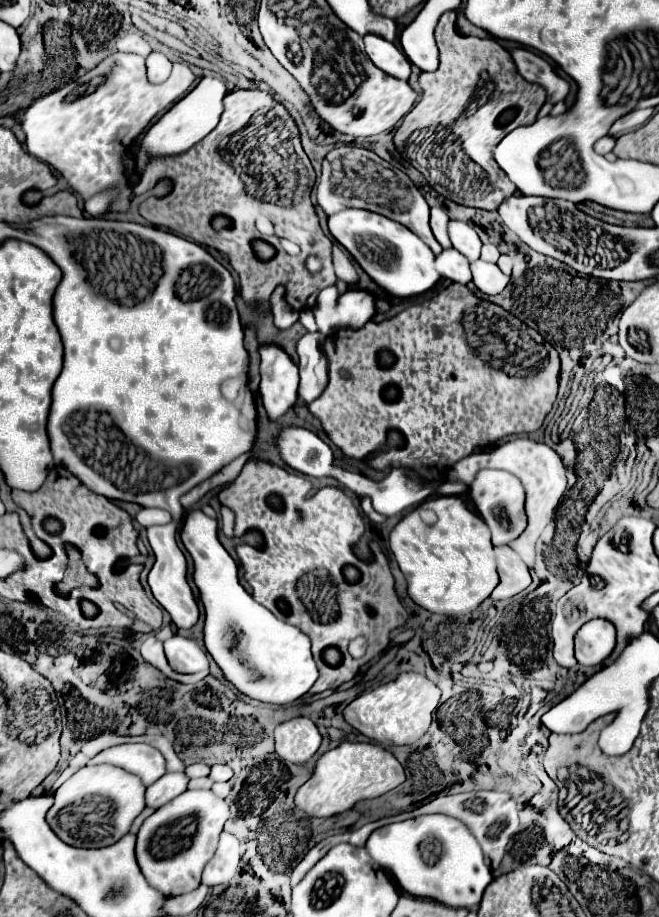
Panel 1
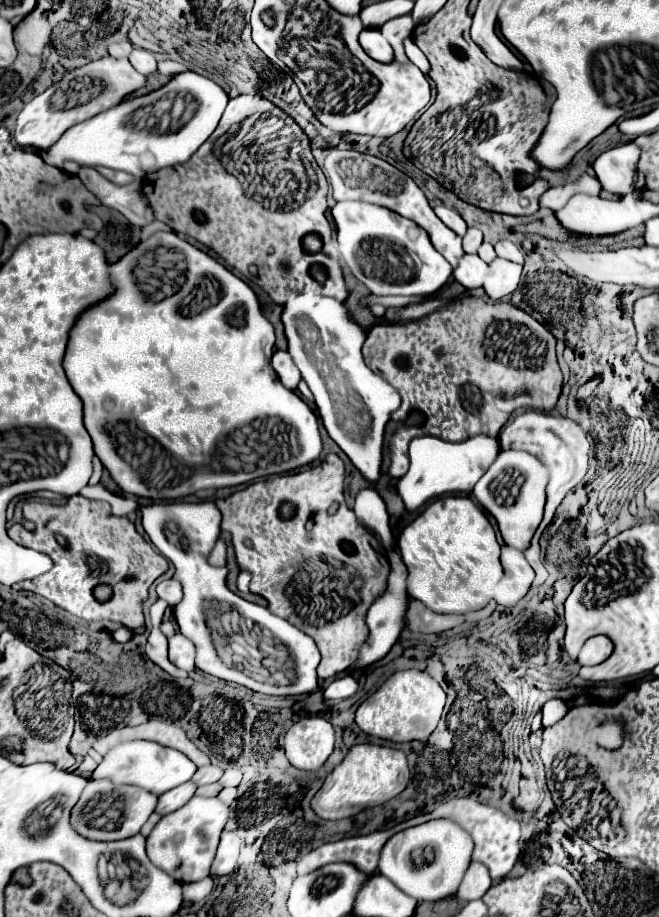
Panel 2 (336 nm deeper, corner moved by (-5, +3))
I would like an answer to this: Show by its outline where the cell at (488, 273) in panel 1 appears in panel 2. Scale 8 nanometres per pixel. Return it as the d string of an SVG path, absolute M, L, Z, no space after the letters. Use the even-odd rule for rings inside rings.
M496 257L488 265L488 273L484 277L486 295L492 301L500 301L502 297L508 297L510 293L514 293L520 285L520 271L522 271L522 265Z

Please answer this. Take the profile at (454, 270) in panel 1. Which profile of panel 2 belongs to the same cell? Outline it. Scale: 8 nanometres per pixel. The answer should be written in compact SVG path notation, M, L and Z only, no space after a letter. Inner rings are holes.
M464 255L452 275L464 289L476 289L484 283L486 267L488 265L478 255Z

